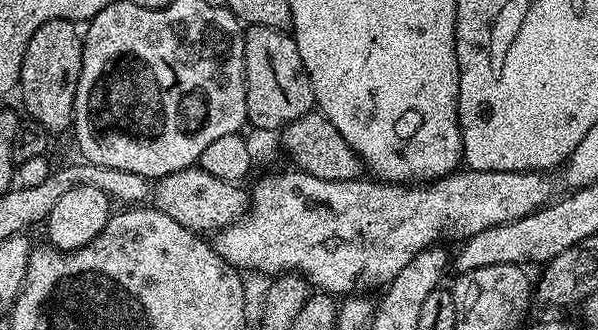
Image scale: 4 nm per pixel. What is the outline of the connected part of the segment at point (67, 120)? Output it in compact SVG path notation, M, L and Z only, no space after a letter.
M58 18L49 20L33 32L33 40L25 48L25 56L21 64L19 73L18 89L23 90L23 106L26 117L32 118L41 128L45 128L47 133L52 136L58 136L72 129L75 116L75 97L77 96L77 80L81 76L81 64L83 63L83 39L81 30L76 23Z

